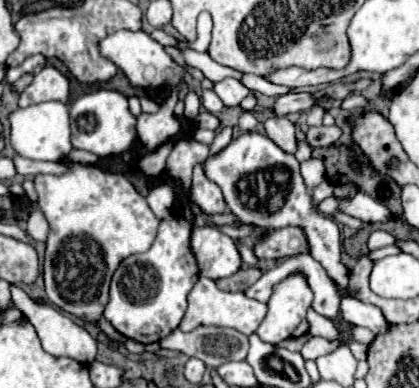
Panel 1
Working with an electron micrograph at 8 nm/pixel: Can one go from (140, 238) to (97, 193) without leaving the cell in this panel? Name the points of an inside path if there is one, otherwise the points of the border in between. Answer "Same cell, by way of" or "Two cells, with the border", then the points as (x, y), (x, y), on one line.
Same cell, by way of (118, 213)

